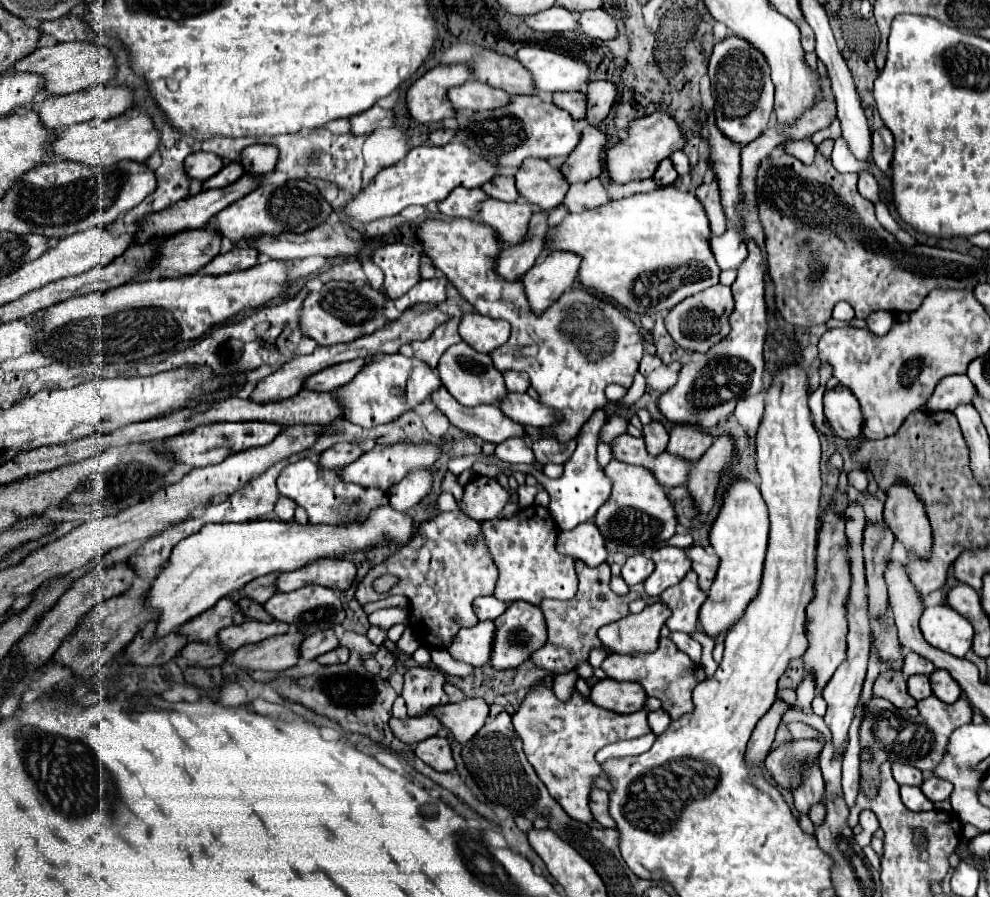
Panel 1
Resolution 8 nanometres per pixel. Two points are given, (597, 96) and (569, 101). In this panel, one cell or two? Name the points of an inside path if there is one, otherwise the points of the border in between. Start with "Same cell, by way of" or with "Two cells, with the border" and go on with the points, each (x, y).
Two cells, with the border (584, 123), (584, 121), (587, 120), (587, 112), (589, 107), (587, 92)

